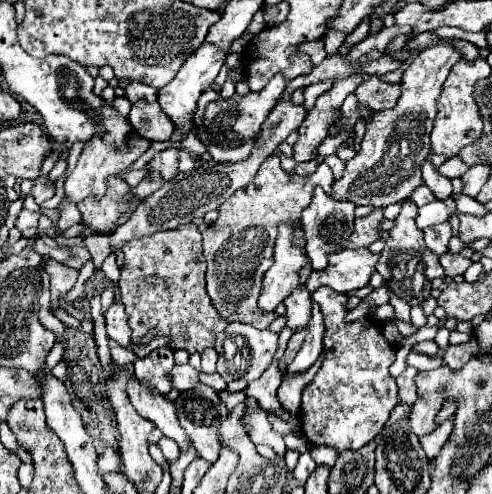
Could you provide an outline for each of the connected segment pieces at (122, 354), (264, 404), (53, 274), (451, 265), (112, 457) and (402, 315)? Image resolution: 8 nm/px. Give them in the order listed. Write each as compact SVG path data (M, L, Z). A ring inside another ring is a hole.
M108 340L108 346L110 346L112 360L114 360L116 364L134 363L134 360L138 359L138 356L136 356L131 349L118 346L114 340Z
M272 362L266 370L264 370L264 374L258 378L258 380L254 380L254 382L250 382L248 386L246 386L246 396L252 396L252 398L256 398L258 400L258 404L260 404L260 408L264 408L264 410L272 410L272 412L276 412L282 420L288 420L290 418L290 414L288 410L284 410L282 408L282 404L280 404L280 400L278 400L278 396L276 396L276 390L278 390L278 386L280 386L280 382L282 382L282 378L284 378L284 374L278 370L278 366L276 366L278 362Z
M54 259L48 260L42 267L50 277L51 312L53 312L59 308L57 299L74 287L79 272Z
M448 252L448 254L442 254L442 256L440 256L440 264L442 264L446 276L454 278L454 276L458 276L458 274L464 274L466 268L472 264L472 260L470 260L470 258L464 258L464 256L460 256L460 254L450 254L450 252Z
M116 446L104 448L104 450L98 454L98 472L100 472L100 476L106 476L108 472L124 474L122 456L120 456L120 450L118 450Z
M390 292L390 304L394 306L396 318L398 318L398 320L404 320L404 322L410 324L410 306L408 306L408 302L400 300L398 296L392 296L392 292Z

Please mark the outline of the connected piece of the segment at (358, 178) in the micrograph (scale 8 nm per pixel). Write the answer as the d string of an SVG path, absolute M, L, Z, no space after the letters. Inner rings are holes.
M436 44L424 52L420 52L404 70L402 76L402 96L396 102L394 108L390 108L388 112L378 112L376 116L372 116L370 124L366 126L366 134L362 138L360 144L360 152L346 162L346 170L342 174L342 178L338 178L332 184L330 196L334 200L346 200L352 202L354 206L388 206L394 202L400 202L404 198L408 198L414 188L418 188L422 184L422 162L430 152L430 132L434 128L434 118L438 114L436 108L436 100L442 94L442 84L446 80L446 76L450 74L452 66L460 60L460 56L456 56L456 50L450 44Z

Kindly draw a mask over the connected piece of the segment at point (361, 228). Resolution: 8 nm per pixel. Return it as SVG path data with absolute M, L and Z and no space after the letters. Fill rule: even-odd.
M372 208L372 212L364 218L356 218L354 220L354 230L350 234L350 238L340 244L340 248L354 248L354 246L370 246L372 242L380 240L380 226L384 222L384 212L382 208Z

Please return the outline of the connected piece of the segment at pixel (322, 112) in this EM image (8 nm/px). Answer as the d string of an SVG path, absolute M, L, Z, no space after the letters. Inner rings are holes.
M364 54L358 58L358 66L354 68L354 74L350 74L348 78L336 80L332 84L332 88L324 94L320 94L314 102L314 108L308 110L302 126L298 128L300 138L294 146L294 160L296 162L308 162L312 150L318 148L318 144L326 138L330 124L340 116L340 106L346 100L346 96L354 94L354 90L358 88L358 84L362 82L364 66L370 62L370 58Z

